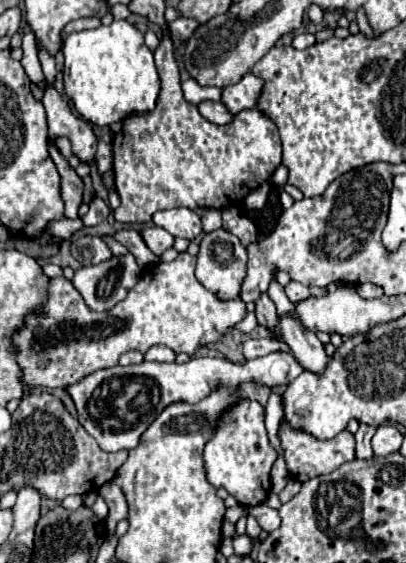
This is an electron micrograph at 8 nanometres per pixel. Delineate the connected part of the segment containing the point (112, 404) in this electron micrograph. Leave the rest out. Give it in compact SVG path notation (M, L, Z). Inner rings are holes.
M269 353L267 357L259 357L245 363L233 363L223 357L191 357L187 363L149 363L143 361L139 365L127 367L111 367L103 371L95 371L87 375L83 381L69 385L67 391L73 397L79 413L79 423L85 427L89 435L95 437L103 451L119 451L133 449L139 443L141 433L159 417L159 413L175 403L199 403L203 397L211 395L211 391L219 385L239 387L247 381L257 385L277 387L291 383L299 371L299 361L295 361L293 353Z

